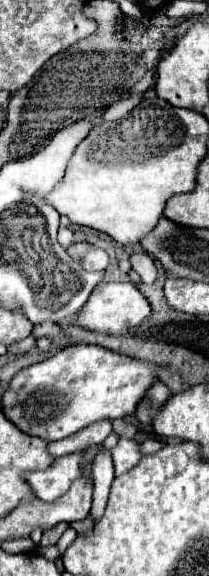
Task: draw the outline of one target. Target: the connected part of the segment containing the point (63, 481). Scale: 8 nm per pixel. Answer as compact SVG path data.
M70 453L58 457L54 465L48 467L46 471L28 473L26 479L40 501L52 503L58 497L62 497L62 493L66 493L70 485L78 479L78 467L82 465L82 461L84 461L82 453Z

